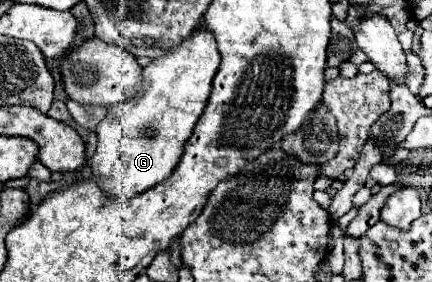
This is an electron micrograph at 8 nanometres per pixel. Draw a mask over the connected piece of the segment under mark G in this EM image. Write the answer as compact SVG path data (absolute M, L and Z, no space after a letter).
M200 27L182 45L144 67L142 91L130 101L112 105L106 119L96 127L98 149L90 159L90 167L106 193L130 199L174 171L184 143L206 107L218 65L220 53L214 37Z

